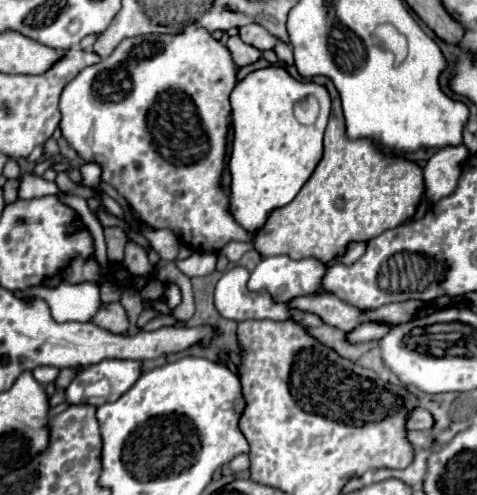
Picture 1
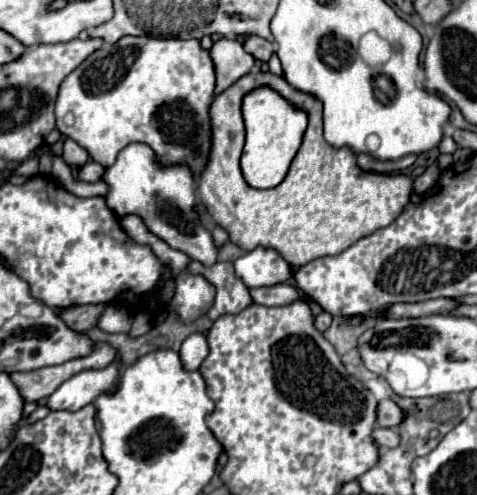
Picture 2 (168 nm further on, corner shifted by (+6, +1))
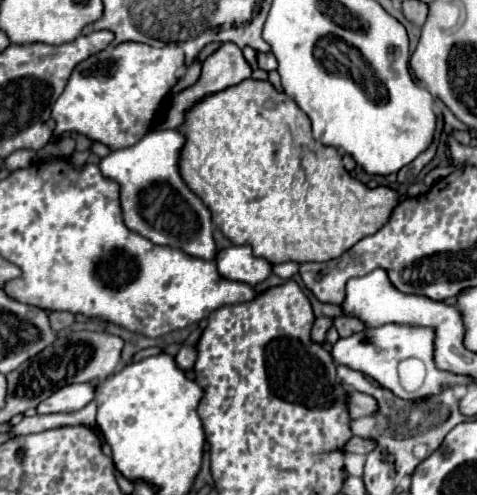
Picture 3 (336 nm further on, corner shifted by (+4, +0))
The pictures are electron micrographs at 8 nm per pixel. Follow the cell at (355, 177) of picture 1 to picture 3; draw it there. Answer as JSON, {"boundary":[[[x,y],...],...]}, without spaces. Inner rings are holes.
{"boundary":[[[246,78],[236,86],[230,86],[230,88],[222,90],[214,96],[204,98],[200,104],[196,104],[196,108],[192,108],[188,112],[186,124],[184,124],[184,134],[186,134],[186,144],[184,144],[182,154],[180,154],[180,174],[182,174],[184,182],[210,208],[212,222],[222,230],[222,234],[232,244],[248,244],[248,246],[252,246],[256,256],[266,258],[272,264],[282,264],[282,262],[290,262],[290,260],[298,262],[298,264],[304,264],[304,262],[326,262],[326,260],[338,258],[342,252],[352,248],[364,236],[370,236],[370,234],[378,232],[390,220],[392,210],[398,204],[398,192],[396,190],[392,190],[388,186],[368,188],[360,180],[352,178],[348,174],[348,170],[344,168],[344,162],[342,162],[342,156],[338,154],[338,150],[316,142],[312,138],[312,122],[308,122],[308,116],[300,110],[300,106],[296,106],[294,100],[290,100],[284,92],[278,92],[268,80]]]}

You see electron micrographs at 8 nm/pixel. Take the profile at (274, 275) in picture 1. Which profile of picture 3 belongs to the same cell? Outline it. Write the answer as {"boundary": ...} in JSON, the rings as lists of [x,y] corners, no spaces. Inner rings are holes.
{"boundary":[[[230,246],[216,256],[218,272],[236,282],[256,286],[272,274],[272,264],[266,258],[256,258],[250,246]]]}

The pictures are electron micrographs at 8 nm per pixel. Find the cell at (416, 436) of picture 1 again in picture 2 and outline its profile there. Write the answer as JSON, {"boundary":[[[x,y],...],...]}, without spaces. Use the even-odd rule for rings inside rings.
{"boundary":[[[374,427],[372,431],[372,441],[380,447],[380,449],[390,449],[396,447],[400,443],[400,437],[396,433],[396,429],[384,429],[384,427]]]}

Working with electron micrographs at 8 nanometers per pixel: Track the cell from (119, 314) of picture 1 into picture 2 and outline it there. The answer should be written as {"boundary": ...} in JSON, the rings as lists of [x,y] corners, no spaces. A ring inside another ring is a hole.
{"boundary":[[[78,305],[70,309],[62,309],[58,317],[74,331],[86,331],[90,327],[96,327],[96,321],[106,305]]]}

